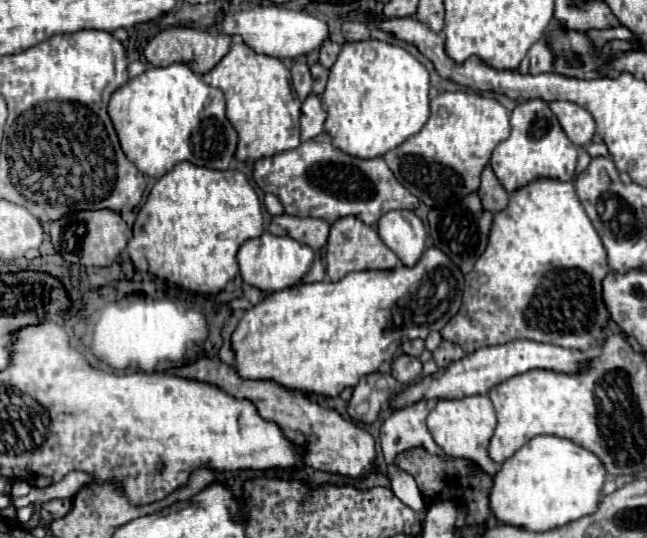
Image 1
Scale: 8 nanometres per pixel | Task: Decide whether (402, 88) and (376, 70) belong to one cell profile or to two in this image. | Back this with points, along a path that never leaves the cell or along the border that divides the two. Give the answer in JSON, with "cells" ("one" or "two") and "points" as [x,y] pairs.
{"cells":"one","points":[[401,84]]}

